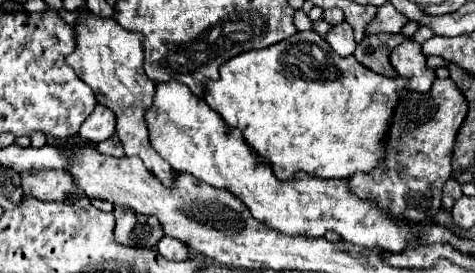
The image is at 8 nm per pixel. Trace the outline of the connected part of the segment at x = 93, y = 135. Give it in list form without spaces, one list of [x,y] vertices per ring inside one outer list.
[[[97,103],[93,113],[83,121],[81,129],[79,129],[79,139],[87,141],[87,143],[101,143],[107,137],[111,137],[115,133],[115,115],[111,109],[107,109],[105,105]]]

